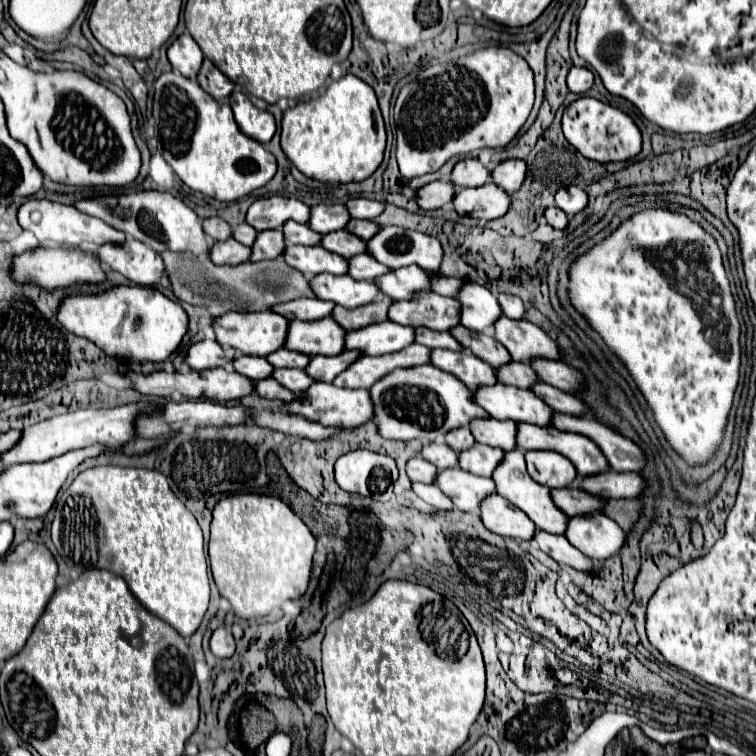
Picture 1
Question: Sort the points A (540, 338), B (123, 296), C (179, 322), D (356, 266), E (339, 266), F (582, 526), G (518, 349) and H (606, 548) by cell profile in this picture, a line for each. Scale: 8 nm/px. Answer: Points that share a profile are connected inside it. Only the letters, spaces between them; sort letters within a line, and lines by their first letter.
A G
B C
D
E
F H

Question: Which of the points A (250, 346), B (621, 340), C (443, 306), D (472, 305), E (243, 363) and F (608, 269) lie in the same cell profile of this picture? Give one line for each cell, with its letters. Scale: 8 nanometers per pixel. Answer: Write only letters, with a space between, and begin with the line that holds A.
A
B F
C
D
E

